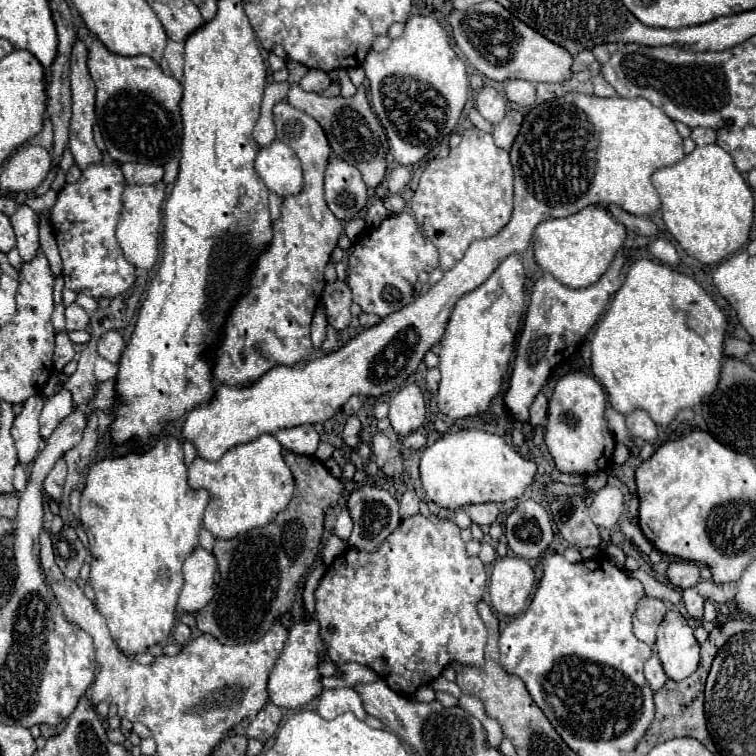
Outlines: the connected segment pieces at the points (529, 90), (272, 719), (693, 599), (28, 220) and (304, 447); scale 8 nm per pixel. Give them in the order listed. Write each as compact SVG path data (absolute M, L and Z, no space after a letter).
M509 80L505 84L505 94L511 102L525 108L535 102L535 84L527 80Z
M267 704L249 724L247 728L247 738L257 738L257 740L267 740L273 736L281 722L281 710L275 704Z
M687 588L687 590L681 592L681 596L683 596L683 604L685 604L685 610L689 612L689 616L701 618L703 616L705 598L697 592L697 588Z
M21 206L13 216L11 224L17 236L17 250L25 262L31 262L39 250L39 216L29 206Z
M303 424L303 426L279 430L275 434L275 438L279 440L279 444L285 450L289 450L293 454L301 454L301 456L315 454L315 450L319 446L319 434L315 432L315 428L311 424Z

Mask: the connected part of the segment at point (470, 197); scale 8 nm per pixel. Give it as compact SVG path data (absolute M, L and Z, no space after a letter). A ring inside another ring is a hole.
M475 126L461 134L461 144L445 158L431 160L411 198L411 210L427 238L439 250L439 268L453 268L469 244L495 236L513 212L514 173L509 152L495 146L493 136Z

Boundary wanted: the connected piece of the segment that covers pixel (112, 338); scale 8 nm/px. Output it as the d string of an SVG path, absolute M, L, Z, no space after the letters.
M109 330L105 332L101 338L99 338L99 344L97 344L97 350L99 350L99 356L103 356L105 360L109 362L119 362L121 358L121 352L125 348L125 342L123 342L123 336L115 330Z

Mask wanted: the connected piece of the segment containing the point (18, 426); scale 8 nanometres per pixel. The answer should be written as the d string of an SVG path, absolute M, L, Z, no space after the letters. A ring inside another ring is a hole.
M31 396L27 402L23 402L23 410L19 416L15 416L15 422L11 426L11 436L15 440L19 462L29 464L39 452L39 414L43 408L45 396Z

